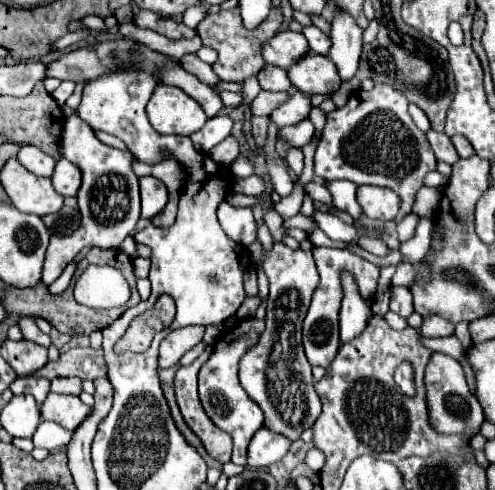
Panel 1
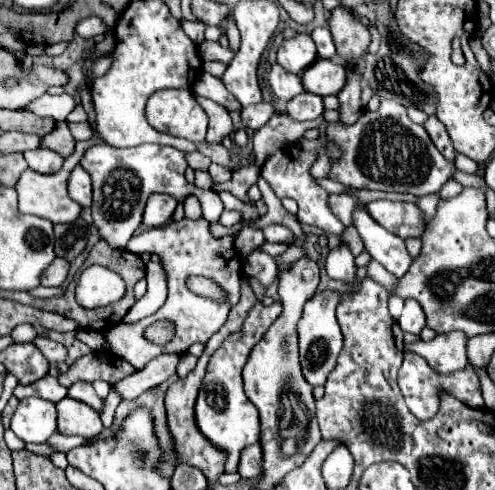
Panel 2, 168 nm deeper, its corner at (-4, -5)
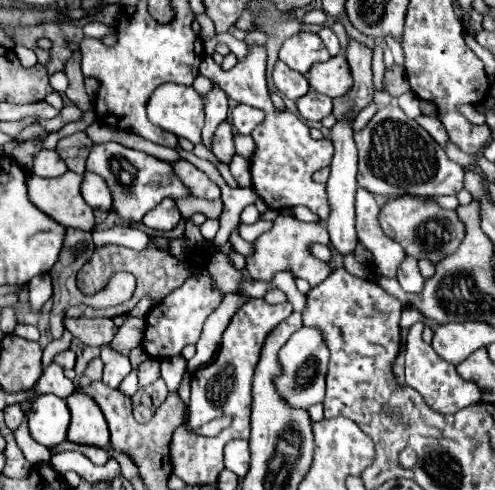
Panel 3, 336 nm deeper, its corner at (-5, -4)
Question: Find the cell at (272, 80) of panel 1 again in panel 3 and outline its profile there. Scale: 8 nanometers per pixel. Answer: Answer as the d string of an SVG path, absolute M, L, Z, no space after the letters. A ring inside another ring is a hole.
M282 61L276 63L272 77L274 77L274 85L276 85L278 93L280 93L282 97L288 97L288 99L294 99L294 101L300 99L302 95L306 95L308 89L310 89L306 77L304 77L302 73L292 71L292 69L290 69L286 63L282 63Z

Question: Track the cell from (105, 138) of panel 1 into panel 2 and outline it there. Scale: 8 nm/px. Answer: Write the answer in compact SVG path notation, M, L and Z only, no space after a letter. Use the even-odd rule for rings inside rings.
M83 84L83 86L79 86L77 92L79 92L79 102L81 102L81 106L83 106L87 112L88 122L91 124L93 130L93 138L84 142L78 141L77 150L75 150L69 158L65 158L65 164L63 164L63 168L61 168L59 172L55 172L55 174L51 174L51 176L45 176L45 174L37 174L37 172L33 172L33 170L27 168L27 170L23 172L23 176L19 178L17 186L15 186L17 192L19 192L19 210L21 210L23 214L33 214L33 216L47 218L47 220L51 220L53 224L71 224L71 222L75 222L75 220L79 218L79 214L81 214L83 208L81 208L75 200L71 200L71 196L69 196L69 192L67 192L67 180L69 180L69 174L73 172L73 168L79 164L85 150L100 141L100 136L95 128L96 114L91 94L89 94L89 88Z

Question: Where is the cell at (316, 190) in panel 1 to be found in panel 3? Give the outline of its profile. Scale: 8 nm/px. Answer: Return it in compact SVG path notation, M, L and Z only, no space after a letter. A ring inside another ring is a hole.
M366 189L356 191L356 233L358 241L374 255L374 269L384 277L396 277L398 265L404 259L404 249L388 239L378 223L378 203Z

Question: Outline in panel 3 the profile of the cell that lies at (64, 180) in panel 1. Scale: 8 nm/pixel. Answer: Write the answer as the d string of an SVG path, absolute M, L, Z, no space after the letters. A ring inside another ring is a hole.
M86 171L84 173L84 181L80 185L82 197L84 201L98 211L110 211L110 195L108 195L108 187L104 183L104 179L100 179L96 173Z

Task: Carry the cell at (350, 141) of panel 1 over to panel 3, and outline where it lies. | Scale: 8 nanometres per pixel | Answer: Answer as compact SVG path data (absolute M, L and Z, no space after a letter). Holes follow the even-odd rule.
M388 105L380 109L364 129L354 133L354 141L358 147L358 185L368 189L370 193L380 195L456 195L464 187L464 169L448 159L444 149L414 121L404 115L398 105Z

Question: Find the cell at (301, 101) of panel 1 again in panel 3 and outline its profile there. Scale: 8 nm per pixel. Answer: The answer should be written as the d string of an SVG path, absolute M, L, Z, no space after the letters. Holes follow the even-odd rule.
M308 91L304 97L296 101L298 113L306 121L322 121L332 111L332 99L326 95L320 95L316 91Z

